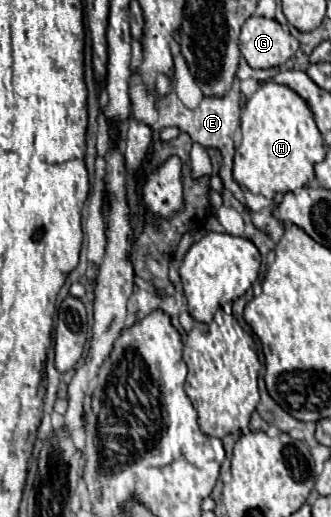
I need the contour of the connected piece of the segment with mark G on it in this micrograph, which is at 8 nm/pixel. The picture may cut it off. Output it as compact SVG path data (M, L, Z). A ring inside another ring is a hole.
M250 16L240 32L240 52L252 68L282 66L298 50L298 40L276 20Z

